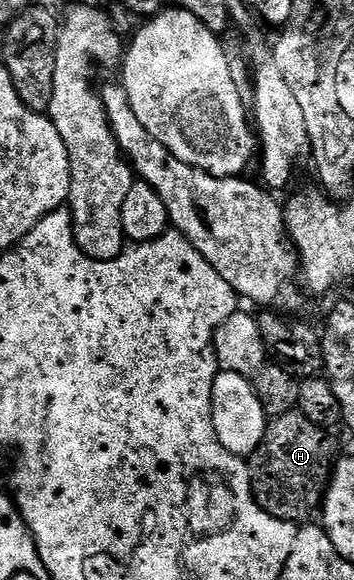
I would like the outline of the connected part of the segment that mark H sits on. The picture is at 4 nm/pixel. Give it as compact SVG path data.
M298 411L276 417L268 424L265 439L261 439L257 451L253 451L247 461L251 489L255 492L257 503L265 512L282 521L307 523L314 518L311 517L314 513L316 516L322 510L327 488L331 486L331 471L337 460L331 436L328 430L317 427L317 423L309 423L309 419L305 419L305 415Z

